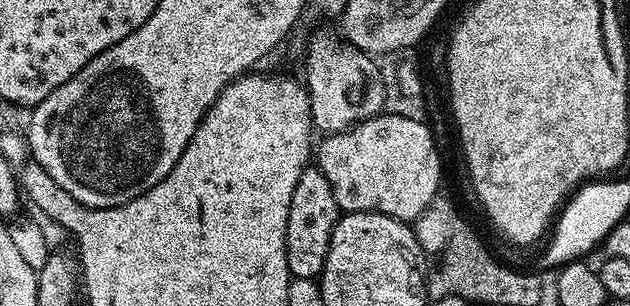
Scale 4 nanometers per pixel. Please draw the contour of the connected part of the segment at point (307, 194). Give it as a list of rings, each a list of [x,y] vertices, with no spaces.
[[[310,165],[299,173],[299,182],[295,184],[295,193],[291,193],[291,209],[287,209],[287,237],[285,238],[285,252],[289,273],[295,279],[317,279],[323,265],[327,261],[327,249],[331,245],[331,233],[335,229],[339,218],[339,208],[335,201],[335,193],[331,193],[331,185],[327,177],[316,165]]]

